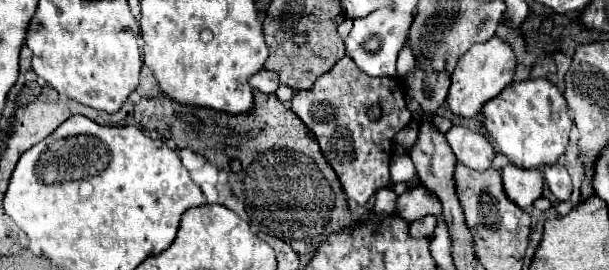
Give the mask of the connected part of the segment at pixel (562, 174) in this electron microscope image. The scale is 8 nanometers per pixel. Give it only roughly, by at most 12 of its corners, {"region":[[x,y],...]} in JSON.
{"region":[[548,165],[544,179],[558,201],[572,195],[572,181],[562,165]]}

